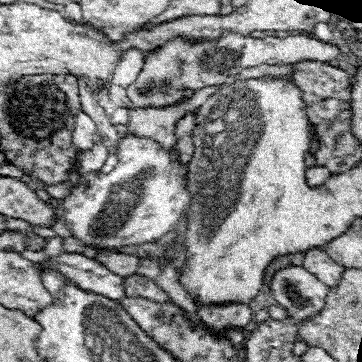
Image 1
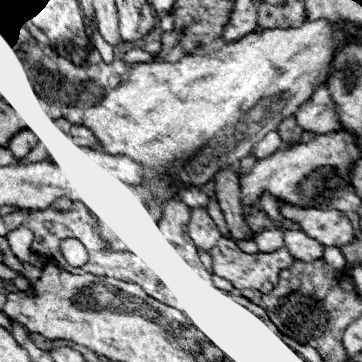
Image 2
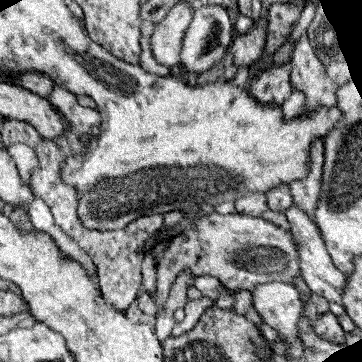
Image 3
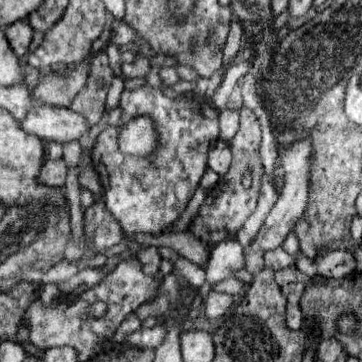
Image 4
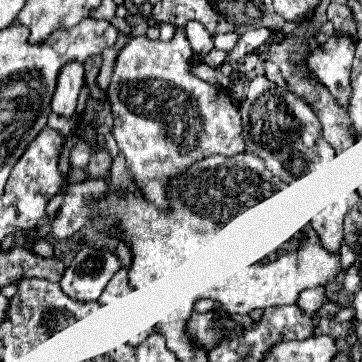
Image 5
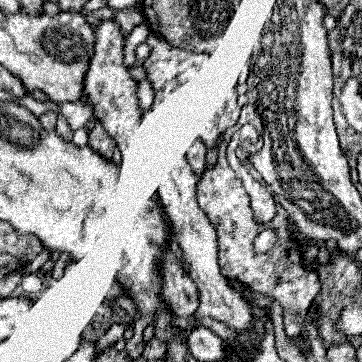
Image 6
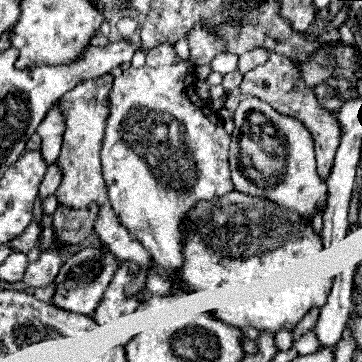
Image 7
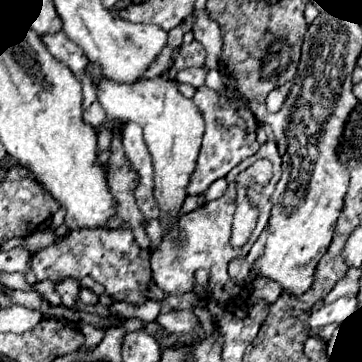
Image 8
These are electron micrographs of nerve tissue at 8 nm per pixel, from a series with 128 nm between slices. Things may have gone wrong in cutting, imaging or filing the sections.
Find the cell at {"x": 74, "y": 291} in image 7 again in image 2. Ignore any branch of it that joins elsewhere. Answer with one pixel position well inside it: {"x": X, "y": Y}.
{"x": 134, "y": 20}

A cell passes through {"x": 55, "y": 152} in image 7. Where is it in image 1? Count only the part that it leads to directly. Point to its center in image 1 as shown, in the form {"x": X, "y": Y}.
{"x": 88, "y": 273}

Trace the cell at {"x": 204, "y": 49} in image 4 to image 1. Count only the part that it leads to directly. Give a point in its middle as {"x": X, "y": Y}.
{"x": 35, "y": 118}

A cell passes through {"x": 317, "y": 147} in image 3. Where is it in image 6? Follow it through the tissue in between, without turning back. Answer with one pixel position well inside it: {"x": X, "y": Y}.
{"x": 1, "y": 78}

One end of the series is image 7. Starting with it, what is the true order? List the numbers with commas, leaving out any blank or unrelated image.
7, 5, 1, 3, 2, 6, 8, 4

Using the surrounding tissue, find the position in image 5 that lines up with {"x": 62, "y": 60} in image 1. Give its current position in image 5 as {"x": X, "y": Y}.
{"x": 278, "y": 23}

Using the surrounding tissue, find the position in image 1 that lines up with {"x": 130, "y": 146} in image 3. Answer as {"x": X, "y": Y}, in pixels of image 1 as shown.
{"x": 270, "y": 184}

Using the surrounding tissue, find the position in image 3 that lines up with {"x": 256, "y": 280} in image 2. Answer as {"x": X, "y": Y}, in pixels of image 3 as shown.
{"x": 176, "y": 312}

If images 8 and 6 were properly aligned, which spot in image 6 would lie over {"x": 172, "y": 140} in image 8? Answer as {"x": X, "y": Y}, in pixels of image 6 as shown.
{"x": 119, "y": 117}

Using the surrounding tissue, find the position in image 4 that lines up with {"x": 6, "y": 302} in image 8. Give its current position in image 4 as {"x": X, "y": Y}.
{"x": 60, "y": 359}

